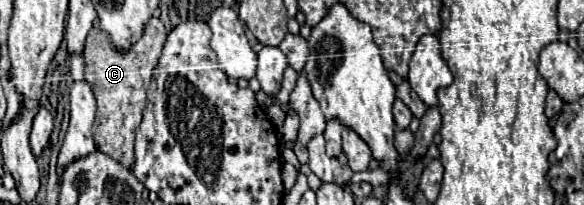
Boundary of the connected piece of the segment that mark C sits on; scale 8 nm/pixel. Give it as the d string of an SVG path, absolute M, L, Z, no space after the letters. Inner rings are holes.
M152 17L144 27L140 41L136 41L128 51L120 53L98 25L94 25L86 37L84 47L84 77L94 91L98 111L94 121L94 141L98 151L122 163L126 169L134 165L134 131L142 121L142 113L146 109L146 91L148 81L152 79L152 69L158 65L158 57L166 43L166 27L158 17Z

